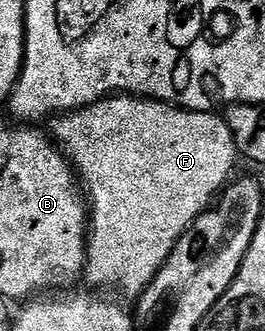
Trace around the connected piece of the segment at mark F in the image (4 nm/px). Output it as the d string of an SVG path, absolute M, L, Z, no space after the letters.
M114 94L86 108L58 115L52 121L52 124L54 123L53 132L51 131L52 139L79 177L80 187L87 197L87 255L83 273L86 281L89 279L97 288L114 288L115 291L122 292L125 296L136 298L157 276L157 271L165 265L171 250L175 250L179 238L184 236L185 231L214 203L215 197L230 183L234 175L232 174L233 167L236 166L237 160L239 161L237 143L229 129L228 119L224 115L217 115L216 111L191 112L175 104L164 104L161 100L146 100L139 96Z

